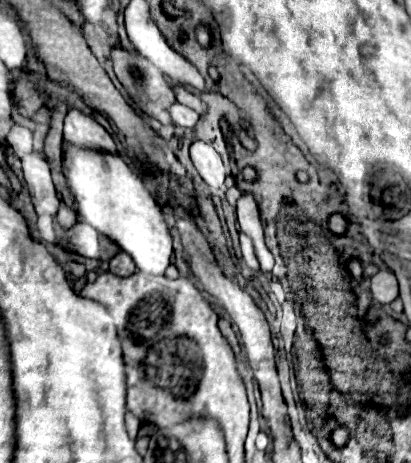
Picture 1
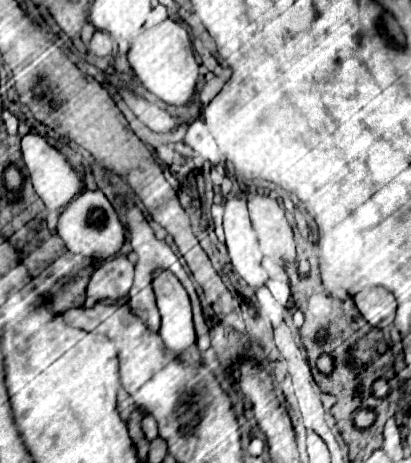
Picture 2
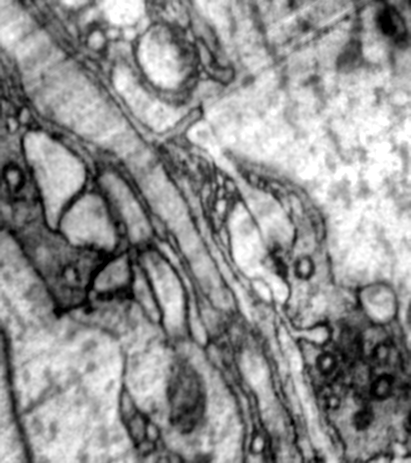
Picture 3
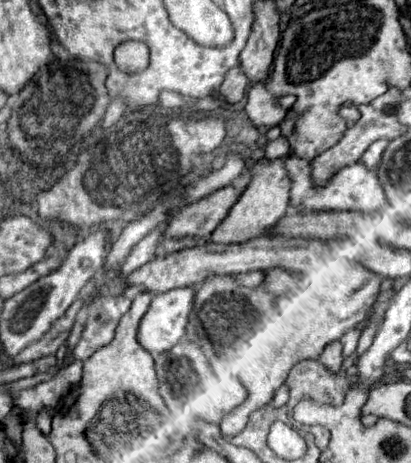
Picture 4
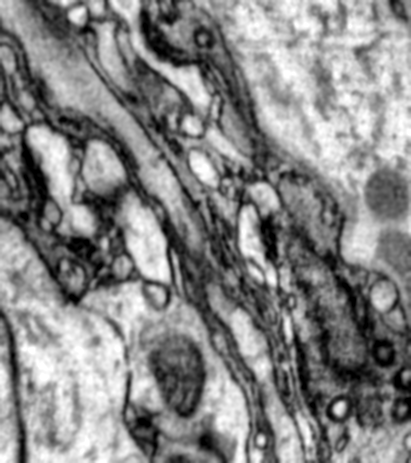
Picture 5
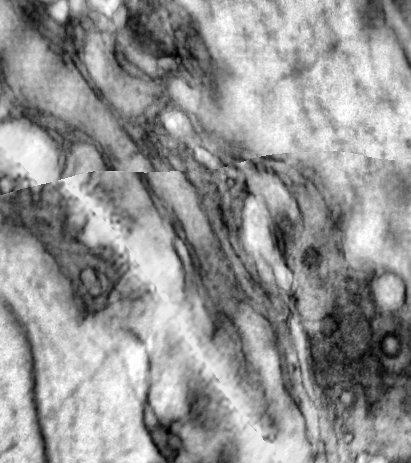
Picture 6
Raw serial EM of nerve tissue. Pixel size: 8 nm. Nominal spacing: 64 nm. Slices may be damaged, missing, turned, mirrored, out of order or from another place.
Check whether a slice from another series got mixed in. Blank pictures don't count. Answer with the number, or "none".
4

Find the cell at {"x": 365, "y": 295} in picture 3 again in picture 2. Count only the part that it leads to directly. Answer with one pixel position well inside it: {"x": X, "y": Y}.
{"x": 377, "y": 306}

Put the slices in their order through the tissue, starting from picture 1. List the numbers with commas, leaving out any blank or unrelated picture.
1, 5, 6, 3, 2

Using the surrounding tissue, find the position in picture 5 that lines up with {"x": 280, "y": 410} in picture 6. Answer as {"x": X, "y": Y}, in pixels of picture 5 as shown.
{"x": 273, "y": 418}

